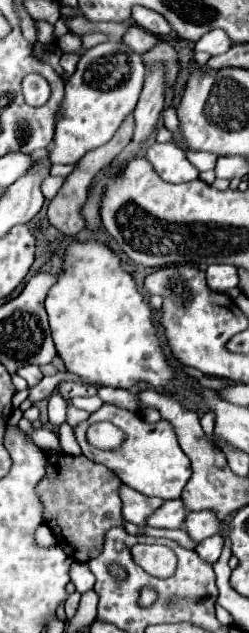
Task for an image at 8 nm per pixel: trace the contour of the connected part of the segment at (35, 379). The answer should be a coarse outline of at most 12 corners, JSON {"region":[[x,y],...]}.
{"region":[[36,365],[20,367],[16,373],[28,381],[30,387],[44,377]]}

